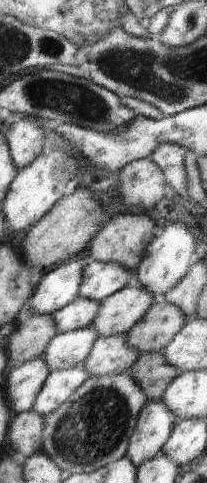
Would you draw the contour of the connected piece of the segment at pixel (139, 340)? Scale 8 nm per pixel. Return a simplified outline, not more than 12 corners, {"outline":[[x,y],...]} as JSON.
{"outline":[[155,299],[127,334],[129,346],[163,351],[185,326],[179,306]]}

